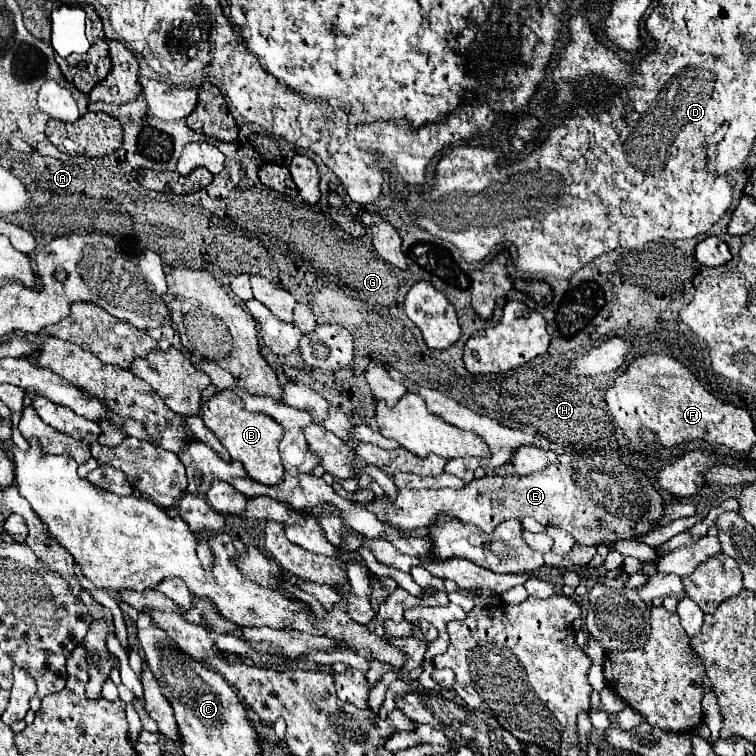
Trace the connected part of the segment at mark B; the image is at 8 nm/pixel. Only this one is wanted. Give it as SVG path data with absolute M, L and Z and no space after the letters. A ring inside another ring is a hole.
M220 391L214 397L210 397L206 403L202 403L202 419L208 429L214 431L214 435L222 441L222 445L228 449L232 459L240 461L248 475L262 483L262 485L278 485L284 477L284 467L280 461L278 445L282 441L282 425L278 425L270 415L266 413L250 413L244 409L242 399L234 391Z

